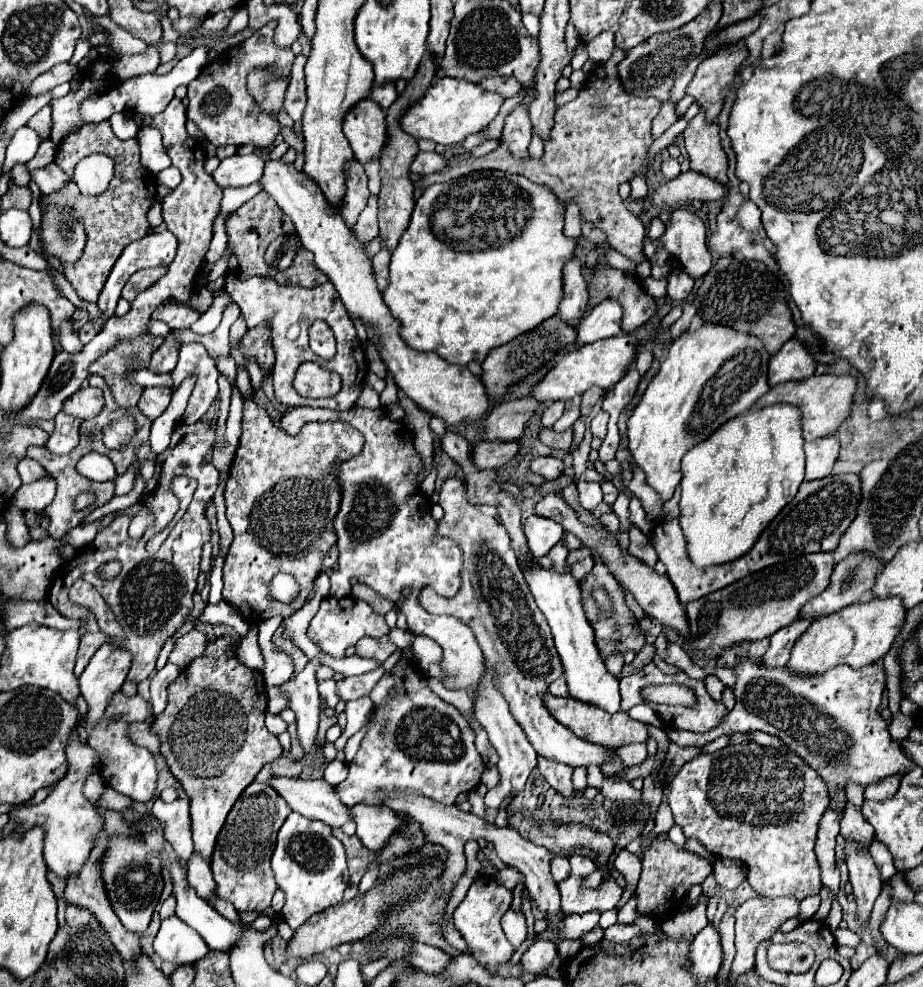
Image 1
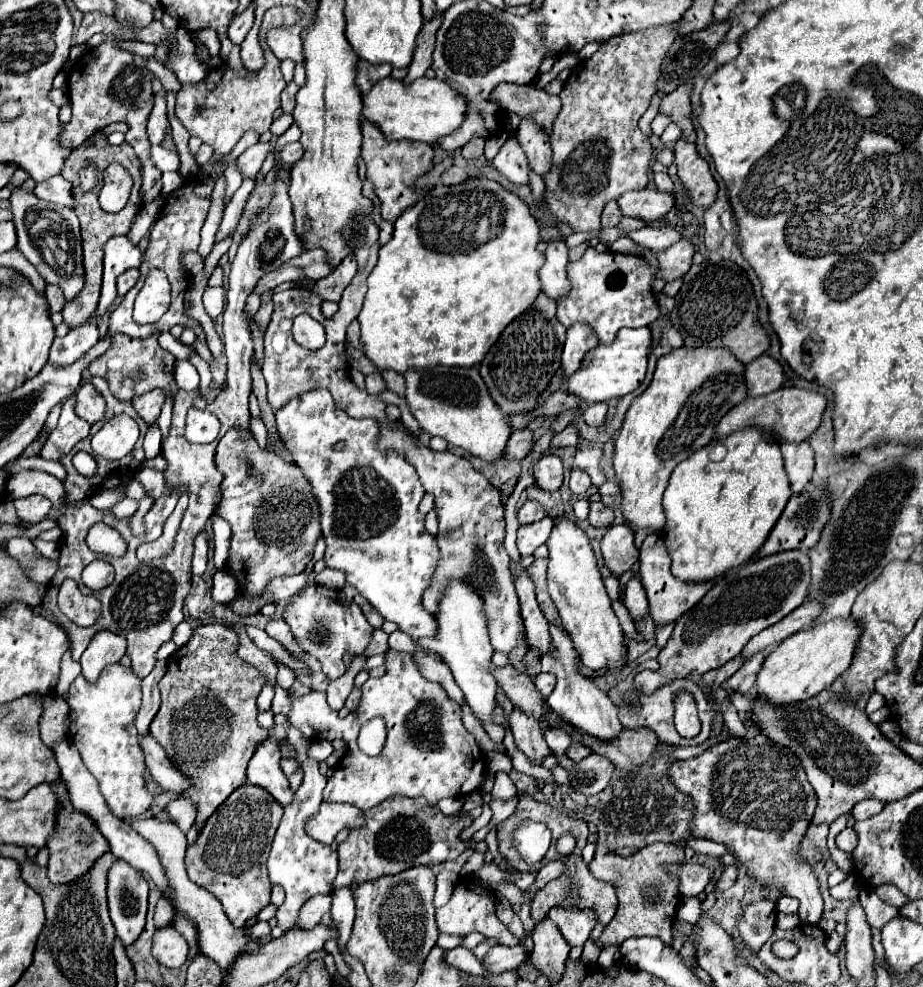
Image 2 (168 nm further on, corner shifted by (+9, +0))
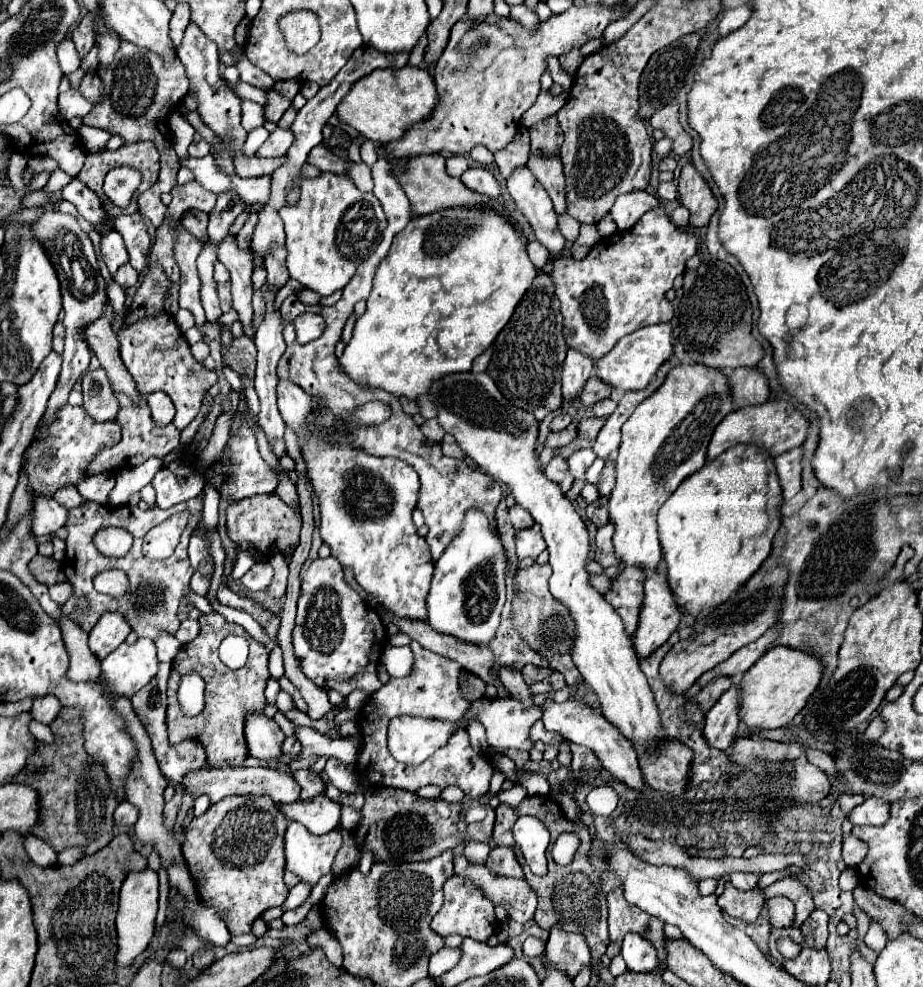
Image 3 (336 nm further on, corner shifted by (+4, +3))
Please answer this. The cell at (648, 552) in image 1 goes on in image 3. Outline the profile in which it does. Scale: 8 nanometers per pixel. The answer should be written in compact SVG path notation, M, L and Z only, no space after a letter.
M609 522L605 526L599 528L597 532L597 540L595 540L595 560L603 566L621 566L621 560L615 558L615 546L613 546L613 534L615 534L615 526Z

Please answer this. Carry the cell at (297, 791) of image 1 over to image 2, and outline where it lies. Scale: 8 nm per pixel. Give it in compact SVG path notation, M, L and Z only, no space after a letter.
M268 735L258 743L256 753L248 763L248 781L266 789L282 807L286 807L292 801L294 793L288 787L288 779L280 767L280 759L280 739Z

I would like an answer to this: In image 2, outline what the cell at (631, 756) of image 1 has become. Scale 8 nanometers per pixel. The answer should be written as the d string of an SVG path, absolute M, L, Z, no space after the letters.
M590 753L570 769L570 789L584 795L596 795L608 785L612 773L612 763L604 755Z

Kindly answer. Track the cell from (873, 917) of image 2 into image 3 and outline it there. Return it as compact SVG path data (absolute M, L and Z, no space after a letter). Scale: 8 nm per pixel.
M871 922L869 930L867 930L867 936L865 936L865 944L879 952L885 946L885 942L887 942L885 930L881 930L881 926L877 926L877 922Z

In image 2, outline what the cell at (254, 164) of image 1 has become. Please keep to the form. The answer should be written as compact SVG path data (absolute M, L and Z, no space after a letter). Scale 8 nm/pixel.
M256 143L252 145L250 149L246 149L240 157L238 157L238 167L240 167L240 173L244 177L256 177L256 173L260 171L266 155L270 151L270 143Z

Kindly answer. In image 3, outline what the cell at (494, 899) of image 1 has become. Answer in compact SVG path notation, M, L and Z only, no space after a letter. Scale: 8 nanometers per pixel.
M453 874L445 882L443 892L445 892L445 902L443 902L441 910L435 914L435 918L431 922L431 928L437 934L441 934L441 936L461 934L461 936L485 942L491 934L495 934L499 930L499 924L497 924L497 918L495 918L495 904L469 878L459 878L457 874Z

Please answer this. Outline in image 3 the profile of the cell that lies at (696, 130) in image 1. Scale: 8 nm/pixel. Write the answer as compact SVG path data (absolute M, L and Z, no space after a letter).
M691 162L685 164L681 170L679 194L681 194L681 206L689 208L691 212L691 224L697 228L707 226L709 218L717 210L717 200L707 180L697 172L697 168Z

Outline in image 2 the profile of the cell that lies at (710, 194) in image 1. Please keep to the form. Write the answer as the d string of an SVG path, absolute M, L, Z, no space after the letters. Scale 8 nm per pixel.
M642 189L642 191L622 193L616 201L618 201L620 211L626 217L656 221L656 219L662 219L672 209L674 195L666 195L656 189Z

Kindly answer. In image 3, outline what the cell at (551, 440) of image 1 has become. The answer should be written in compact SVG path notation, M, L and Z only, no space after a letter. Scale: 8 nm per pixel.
M583 418L577 426L577 436L585 440L593 440L603 424L605 424L605 418Z

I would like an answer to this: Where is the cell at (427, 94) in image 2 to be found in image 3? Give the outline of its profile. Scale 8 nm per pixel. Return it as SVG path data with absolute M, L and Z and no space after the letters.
M403 66L397 70L375 70L369 76L361 78L357 84L353 84L349 94L337 106L337 114L341 122L349 124L365 138L373 142L393 142L399 140L407 128L425 122L439 104L441 98L437 94L435 80L427 72L427 68Z

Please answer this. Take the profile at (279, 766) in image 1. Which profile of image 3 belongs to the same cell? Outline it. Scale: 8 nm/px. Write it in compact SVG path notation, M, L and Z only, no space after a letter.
M295 770L293 778L301 786L301 798L303 800L311 800L311 798L325 792L321 776L317 772L313 772L313 770Z

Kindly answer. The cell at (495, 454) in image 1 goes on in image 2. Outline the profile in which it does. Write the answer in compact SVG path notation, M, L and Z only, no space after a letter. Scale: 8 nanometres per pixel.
M522 429L522 431L514 431L512 437L508 439L508 449L506 449L506 459L522 459L526 457L532 449L536 447L536 439L534 433L530 429Z

